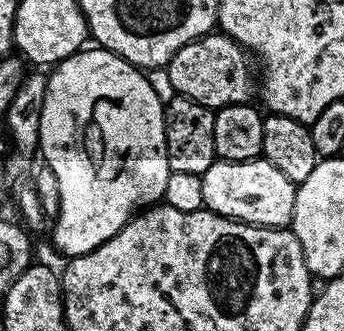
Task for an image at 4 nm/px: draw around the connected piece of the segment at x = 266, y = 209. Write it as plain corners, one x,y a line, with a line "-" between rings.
262,156
245,162
217,160
202,175
205,207
223,218
249,222
252,226
291,227
296,187
297,183
286,180
286,176
282,176
282,172
278,172
278,168
274,168
274,164

